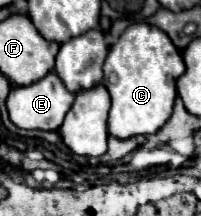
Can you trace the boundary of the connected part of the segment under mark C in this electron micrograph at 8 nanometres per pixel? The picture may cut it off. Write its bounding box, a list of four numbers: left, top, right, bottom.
[104,24,184,140]

